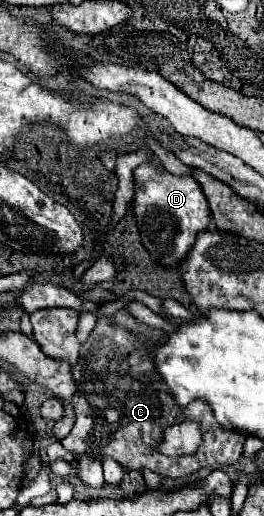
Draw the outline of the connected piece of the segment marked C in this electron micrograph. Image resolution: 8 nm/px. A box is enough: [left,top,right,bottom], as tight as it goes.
[62,316,246,478]

